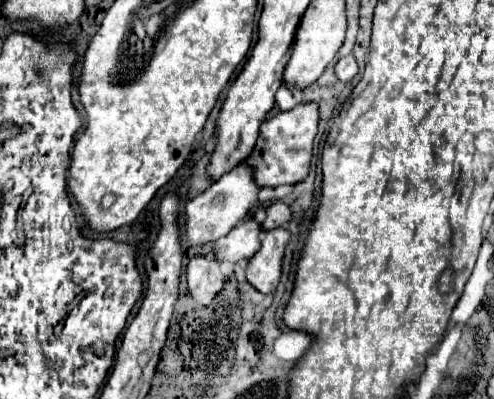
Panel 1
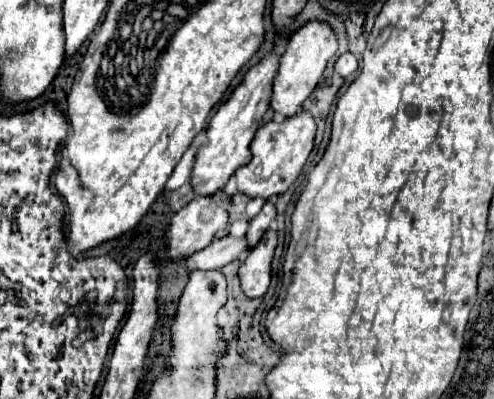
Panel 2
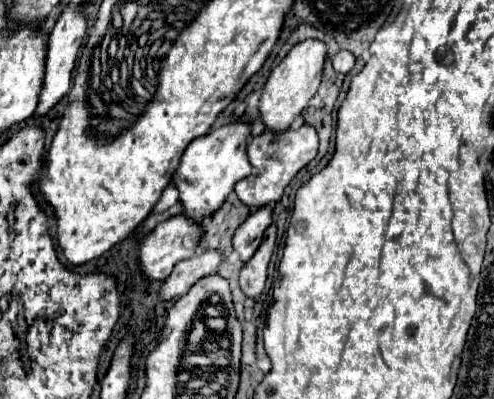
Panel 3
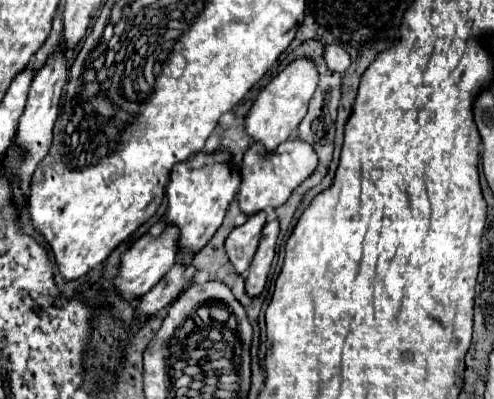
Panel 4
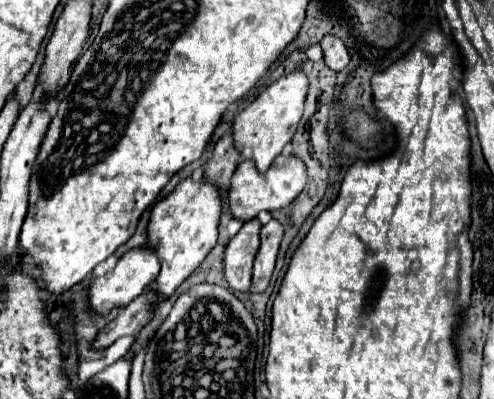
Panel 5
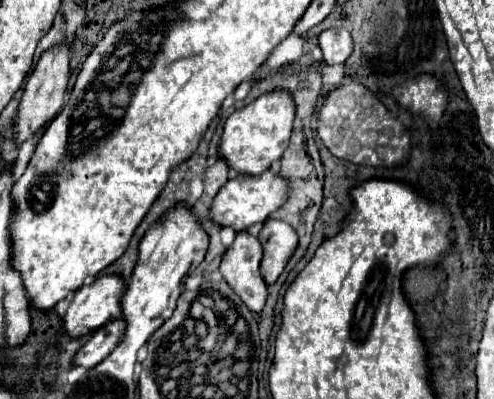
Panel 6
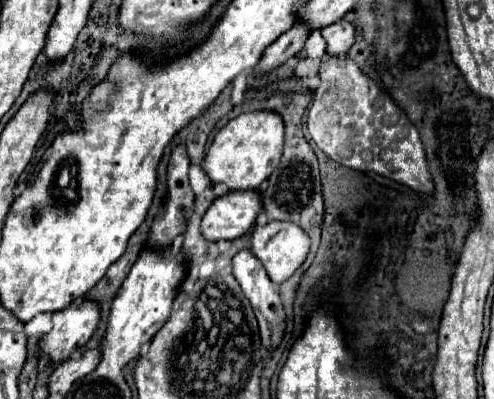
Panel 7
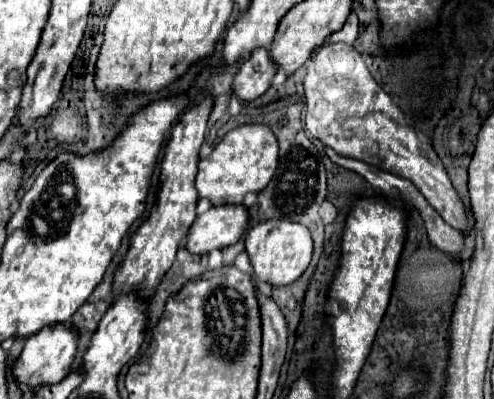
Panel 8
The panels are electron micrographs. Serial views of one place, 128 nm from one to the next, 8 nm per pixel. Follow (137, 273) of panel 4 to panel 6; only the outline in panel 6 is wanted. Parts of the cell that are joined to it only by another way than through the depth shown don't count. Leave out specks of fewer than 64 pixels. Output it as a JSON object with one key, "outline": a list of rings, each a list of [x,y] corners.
{"outline":[[[102,274],[90,286],[82,286],[64,316],[66,332],[78,338],[118,318],[122,314],[122,286],[122,274]]]}

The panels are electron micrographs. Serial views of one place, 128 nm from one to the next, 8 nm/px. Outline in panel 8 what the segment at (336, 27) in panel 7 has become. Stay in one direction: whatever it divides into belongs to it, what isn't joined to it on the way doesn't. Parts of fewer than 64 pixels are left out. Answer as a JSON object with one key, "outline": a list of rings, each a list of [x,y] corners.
{"outline":[[[350,12],[346,24],[342,30],[334,32],[332,36],[328,36],[328,42],[334,44],[334,42],[344,42],[344,44],[354,44],[354,40],[358,38],[358,18],[354,12]]]}

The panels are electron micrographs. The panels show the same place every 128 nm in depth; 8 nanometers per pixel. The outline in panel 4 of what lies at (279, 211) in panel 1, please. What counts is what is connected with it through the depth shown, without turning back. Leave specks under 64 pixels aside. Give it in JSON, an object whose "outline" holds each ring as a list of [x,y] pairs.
{"outline":[[[258,212],[248,216],[246,224],[234,228],[230,236],[226,238],[226,250],[230,256],[230,262],[234,264],[238,274],[244,274],[256,254],[258,240],[260,240],[260,230],[266,224],[266,212]]]}

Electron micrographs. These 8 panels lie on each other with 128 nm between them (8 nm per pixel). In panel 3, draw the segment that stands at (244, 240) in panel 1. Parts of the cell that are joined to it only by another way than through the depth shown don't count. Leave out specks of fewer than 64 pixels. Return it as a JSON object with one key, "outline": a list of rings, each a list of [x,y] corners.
{"outline":[[[204,250],[198,256],[192,256],[184,262],[178,262],[172,274],[166,278],[166,282],[160,288],[160,298],[162,300],[176,300],[182,294],[190,290],[190,286],[218,270],[222,264],[222,252],[220,250]]]}

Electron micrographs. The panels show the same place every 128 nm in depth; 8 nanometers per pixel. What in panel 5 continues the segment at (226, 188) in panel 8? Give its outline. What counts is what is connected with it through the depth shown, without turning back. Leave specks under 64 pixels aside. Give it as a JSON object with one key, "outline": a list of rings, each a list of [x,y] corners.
{"outline":[[[290,72],[270,84],[246,110],[242,110],[234,120],[234,144],[242,156],[252,158],[256,168],[264,172],[272,160],[282,152],[286,142],[292,140],[298,122],[304,112],[304,100],[308,94],[308,76],[304,72]]]}

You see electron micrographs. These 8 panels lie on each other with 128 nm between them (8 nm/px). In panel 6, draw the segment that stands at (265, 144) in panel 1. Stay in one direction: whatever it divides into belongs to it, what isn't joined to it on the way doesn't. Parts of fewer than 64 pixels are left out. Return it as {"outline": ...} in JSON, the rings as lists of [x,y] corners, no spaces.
{"outline":[[[272,170],[260,176],[236,176],[228,180],[216,194],[212,204],[212,216],[218,224],[234,226],[236,232],[240,232],[256,222],[264,222],[272,212],[276,212],[276,208],[284,204],[286,194],[288,194],[288,182],[284,180],[284,176],[278,176]]]}

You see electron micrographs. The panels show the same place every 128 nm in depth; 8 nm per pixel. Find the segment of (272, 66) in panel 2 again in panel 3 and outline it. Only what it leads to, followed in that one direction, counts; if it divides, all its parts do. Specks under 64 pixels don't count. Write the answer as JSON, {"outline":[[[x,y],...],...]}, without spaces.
{"outline":[[[242,116],[224,124],[222,128],[212,128],[208,134],[190,142],[172,178],[172,182],[178,186],[184,212],[190,218],[202,220],[204,216],[210,216],[214,210],[222,206],[226,196],[234,190],[234,184],[244,176],[248,176],[248,172],[252,172],[252,166],[248,164],[246,156],[248,138],[250,138],[250,124]]]}

